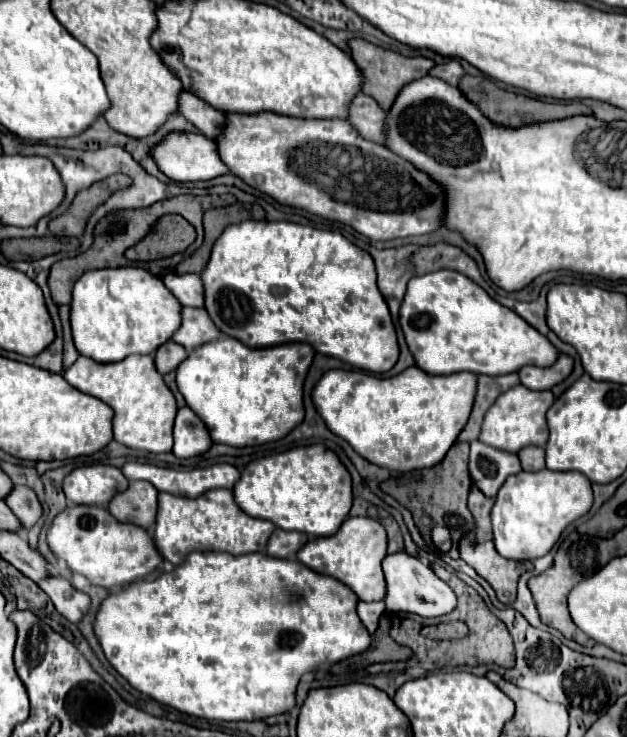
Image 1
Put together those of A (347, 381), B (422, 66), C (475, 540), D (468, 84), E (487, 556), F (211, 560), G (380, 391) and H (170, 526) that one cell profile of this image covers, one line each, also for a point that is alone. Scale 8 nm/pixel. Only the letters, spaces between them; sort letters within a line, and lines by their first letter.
A G
B
C E
D
F
H

